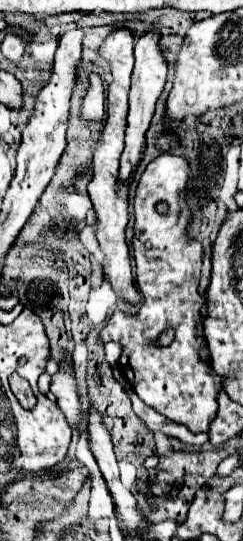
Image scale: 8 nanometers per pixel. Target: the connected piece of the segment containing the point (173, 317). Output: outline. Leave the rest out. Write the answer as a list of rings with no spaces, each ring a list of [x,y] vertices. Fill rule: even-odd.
[[[160,155],[142,173],[134,197],[136,225],[132,241],[142,303],[132,305],[128,311],[116,311],[100,331],[100,337],[104,343],[118,341],[124,347],[118,367],[148,407],[174,423],[186,425],[192,433],[204,433],[216,417],[216,393],[222,387],[222,377],[210,373],[210,367],[198,355],[202,345],[202,337],[196,335],[202,307],[198,293],[202,243],[186,237],[190,223],[190,207],[186,203],[188,175],[188,161],[174,155]],[[158,203],[166,203],[168,211],[158,213]],[[166,327],[176,329],[176,339],[168,347],[156,347],[154,341]]]

